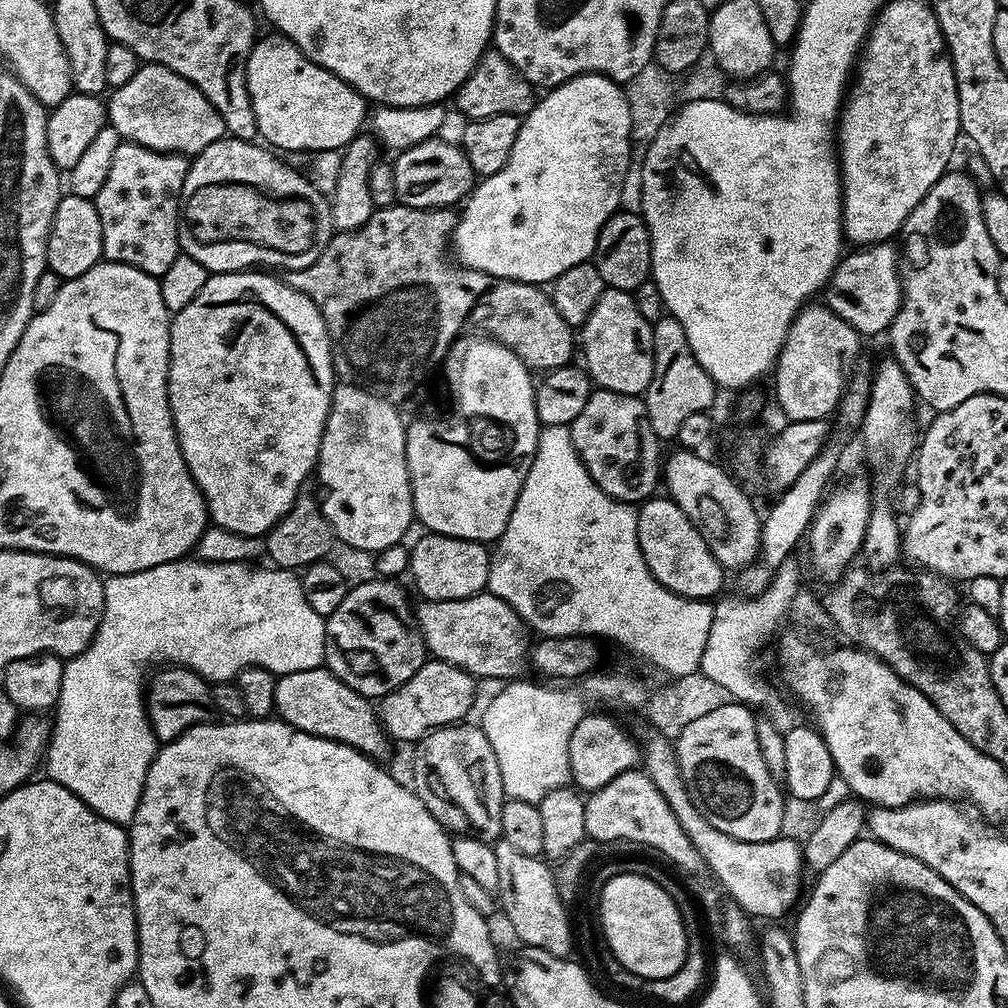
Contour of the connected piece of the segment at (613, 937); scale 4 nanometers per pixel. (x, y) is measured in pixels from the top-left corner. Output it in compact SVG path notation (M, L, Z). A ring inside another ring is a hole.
M618 874L612 876L604 888L599 889L598 896L600 896L598 928L599 931L604 931L603 943L627 971L640 975L647 982L661 980L680 969L688 949L686 930L678 906L674 906L670 894L666 894L666 890L658 886L658 882L638 874Z

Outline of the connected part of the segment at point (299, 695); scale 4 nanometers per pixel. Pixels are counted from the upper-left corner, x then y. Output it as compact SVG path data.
M324 666L279 677L276 682L275 715L306 734L349 744L366 756L381 758L388 752L390 737L380 724L373 701L346 686L346 682L339 680Z

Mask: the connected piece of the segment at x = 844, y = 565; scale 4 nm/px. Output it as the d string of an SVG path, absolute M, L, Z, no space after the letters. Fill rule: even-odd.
M867 479L848 480L845 484L838 484L820 501L812 525L806 533L806 545L808 544L808 552L812 555L812 568L818 575L825 576L828 582L839 580L855 561L852 559L860 556L874 499L873 489Z

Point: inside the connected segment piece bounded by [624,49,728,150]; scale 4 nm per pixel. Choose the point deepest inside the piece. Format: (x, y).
(653, 94)

